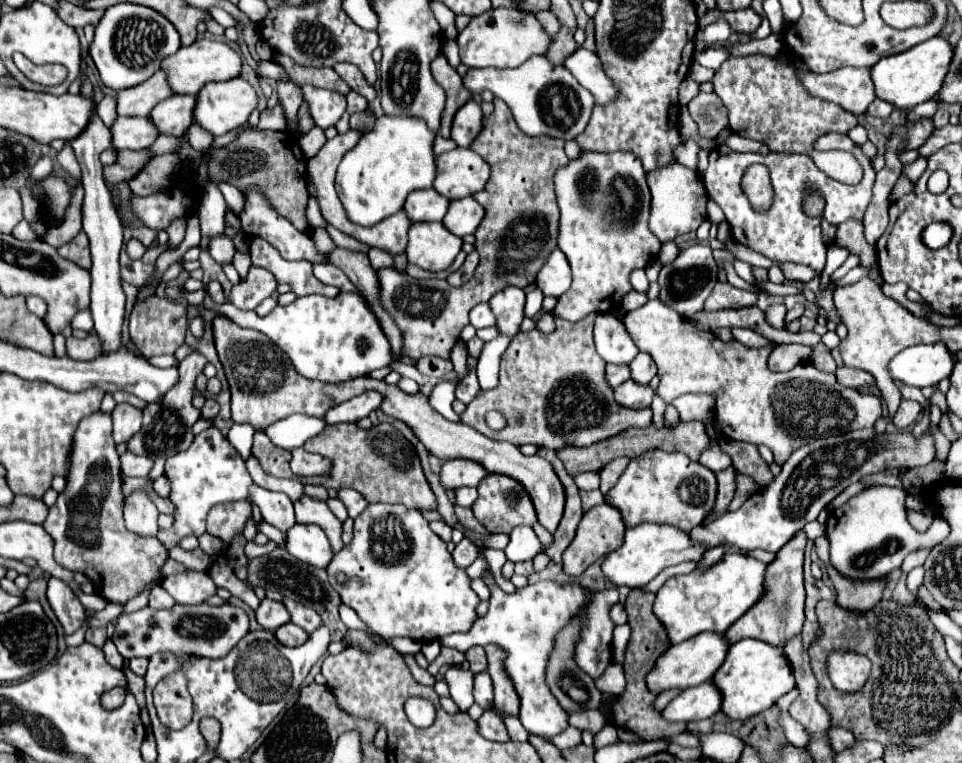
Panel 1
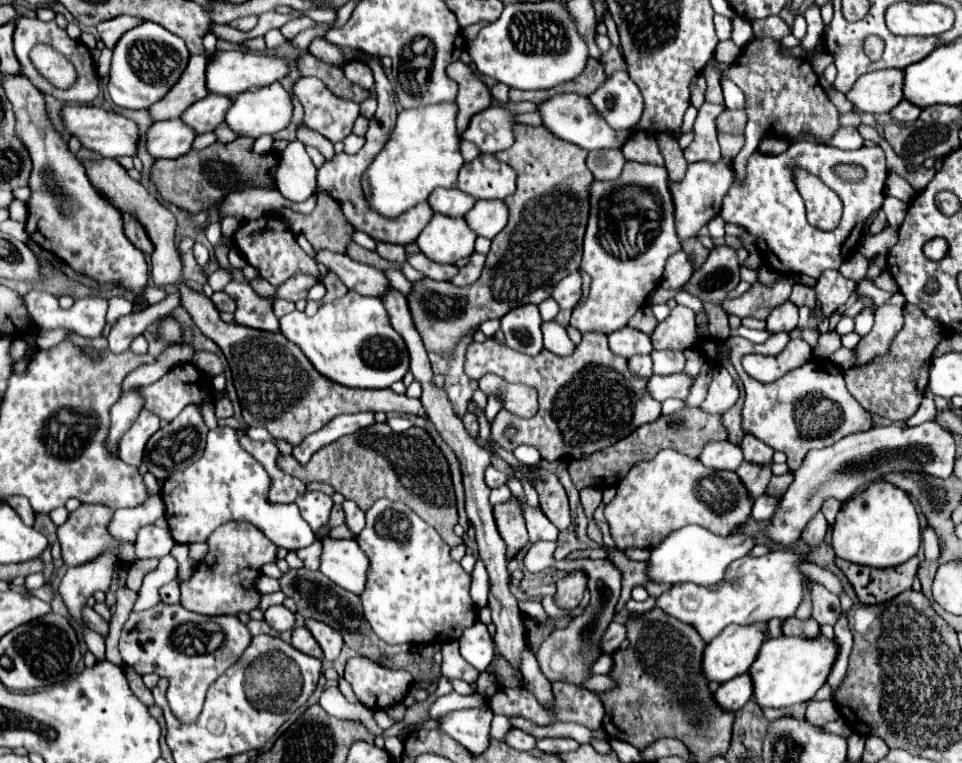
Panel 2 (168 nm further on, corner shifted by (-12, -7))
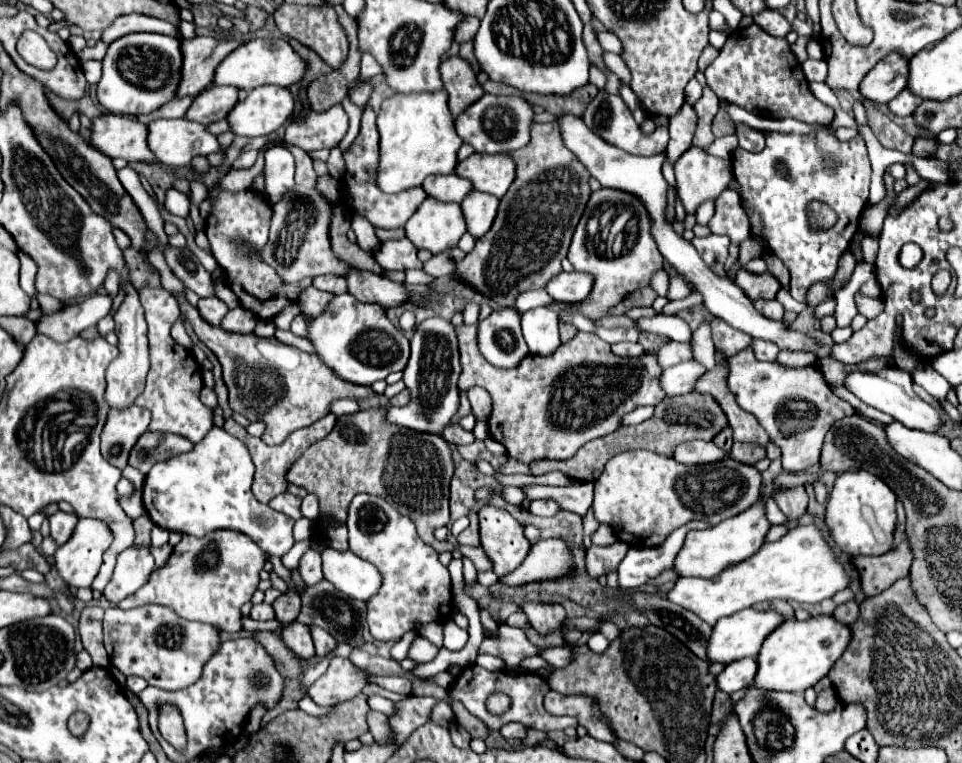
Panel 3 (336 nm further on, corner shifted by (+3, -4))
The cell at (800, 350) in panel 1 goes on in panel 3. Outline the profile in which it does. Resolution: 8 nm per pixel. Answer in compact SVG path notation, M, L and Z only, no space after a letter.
M753 341L751 347L753 347L753 351L755 351L757 361L775 361L775 359L777 359L779 347L773 345L771 341Z

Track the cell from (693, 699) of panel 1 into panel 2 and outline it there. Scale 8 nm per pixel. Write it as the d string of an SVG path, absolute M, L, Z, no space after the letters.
M740 674L740 676L724 682L716 690L714 698L720 704L720 708L736 712L738 708L742 708L752 698L752 688L754 688L754 684L752 684L750 674Z

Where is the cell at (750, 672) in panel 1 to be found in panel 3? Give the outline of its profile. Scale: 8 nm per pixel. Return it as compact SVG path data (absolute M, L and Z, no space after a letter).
M831 615L811 617L807 621L783 621L769 633L757 655L757 675L753 687L761 691L787 691L803 693L829 673L833 663L849 643L849 627L835 621Z

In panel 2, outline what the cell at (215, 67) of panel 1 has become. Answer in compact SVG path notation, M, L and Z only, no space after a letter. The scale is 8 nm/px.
M232 50L232 52L216 52L212 54L212 60L206 70L206 84L210 92L224 94L224 96L238 96L240 92L246 92L250 88L268 86L272 82L278 82L286 78L290 72L290 66L286 58L282 56L268 56L252 50Z

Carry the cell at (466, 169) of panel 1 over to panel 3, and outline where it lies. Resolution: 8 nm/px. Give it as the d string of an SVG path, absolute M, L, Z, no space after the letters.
M473 153L457 163L455 175L471 181L477 191L503 197L513 183L515 165L507 155Z

